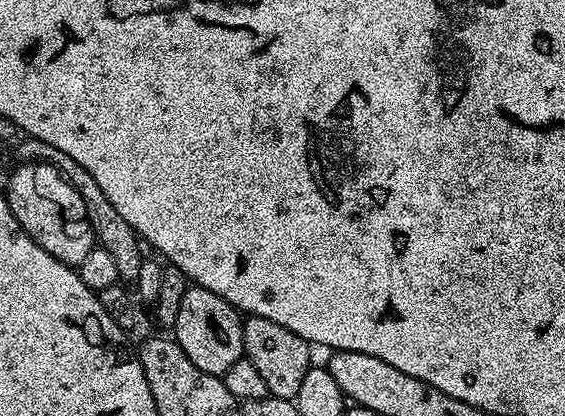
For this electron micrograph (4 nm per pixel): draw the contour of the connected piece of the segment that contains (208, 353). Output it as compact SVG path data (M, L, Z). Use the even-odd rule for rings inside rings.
M189 285L186 296L182 296L182 305L178 308L174 341L180 345L182 352L186 352L186 356L190 356L190 364L194 364L194 368L202 368L202 372L207 374L223 376L226 368L245 357L241 311L222 300L222 296L214 296L214 292L201 286Z

